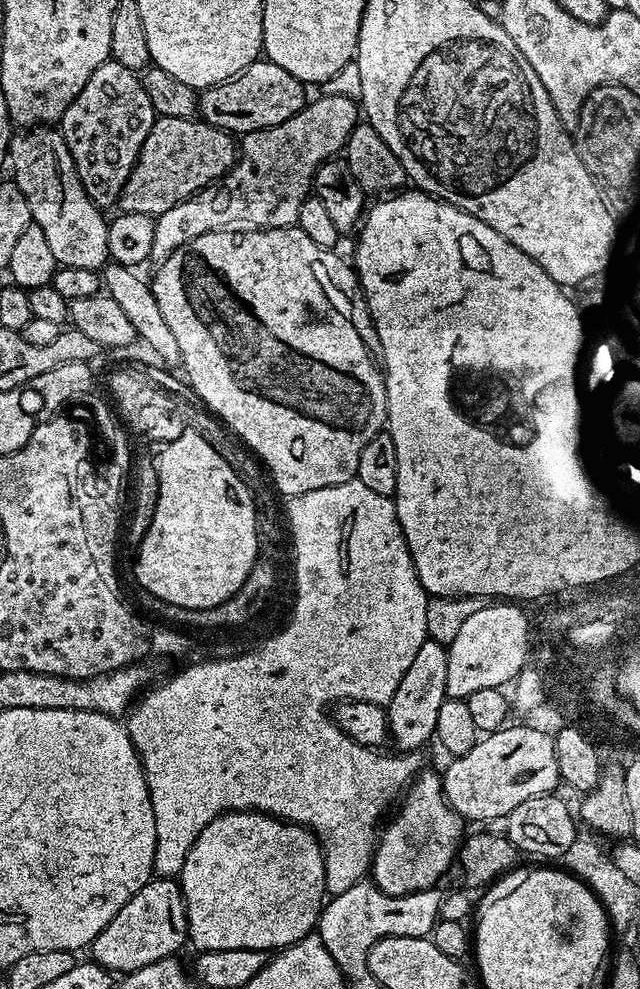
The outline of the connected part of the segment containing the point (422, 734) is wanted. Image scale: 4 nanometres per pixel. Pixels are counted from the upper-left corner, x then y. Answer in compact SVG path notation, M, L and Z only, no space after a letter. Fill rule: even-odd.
M427 639L424 645L414 654L414 662L410 662L410 670L402 674L402 682L398 682L398 690L394 690L394 698L386 706L388 714L388 731L391 743L397 744L404 752L412 752L420 748L436 735L438 726L438 710L442 710L442 702L448 696L446 690L446 658L448 649L436 640Z

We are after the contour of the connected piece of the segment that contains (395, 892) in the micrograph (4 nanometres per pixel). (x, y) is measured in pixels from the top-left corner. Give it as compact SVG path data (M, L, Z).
M439 771L424 772L420 777L411 781L406 795L403 797L404 805L400 808L400 813L388 824L388 829L381 831L378 836L378 843L375 845L372 854L372 866L370 869L370 879L378 885L386 894L391 896L405 896L411 892L421 892L427 888L437 887L440 879L448 872L448 867L453 867L458 856L458 849L465 839L466 821L463 816L457 814L448 805L448 800L444 796L444 782Z

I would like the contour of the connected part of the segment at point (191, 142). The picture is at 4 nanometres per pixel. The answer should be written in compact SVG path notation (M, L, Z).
M159 117L152 124L150 134L146 134L146 142L142 142L142 150L138 154L136 165L130 170L130 178L126 178L126 186L122 186L119 211L146 214L153 218L161 216L163 212L170 210L170 206L182 202L187 196L195 196L208 184L217 183L235 164L237 155L237 141L223 128L215 128L213 124L200 118Z

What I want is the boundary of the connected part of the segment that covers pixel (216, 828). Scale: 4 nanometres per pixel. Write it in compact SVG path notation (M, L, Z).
M223 812L190 846L186 854L186 862L182 866L178 883L184 901L186 902L186 918L188 919L188 938L191 947L196 947L200 952L210 950L254 950L255 952L267 953L268 948L279 950L288 947L290 944L297 944L300 940L305 940L313 935L317 927L320 910L326 903L326 893L324 890L324 849L320 846L320 841L316 839L315 832L311 828L303 828L300 824L289 824L287 820L278 820L274 816L268 816L264 812Z

